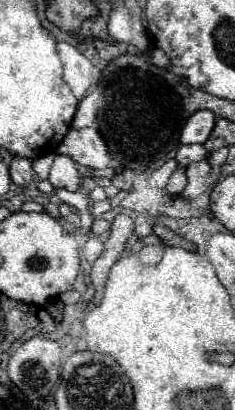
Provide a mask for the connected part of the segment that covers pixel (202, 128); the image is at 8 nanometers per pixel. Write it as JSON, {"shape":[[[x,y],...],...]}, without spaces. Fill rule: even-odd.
{"shape":[[[211,110],[195,112],[181,130],[183,144],[205,144],[217,124],[217,116]]]}

